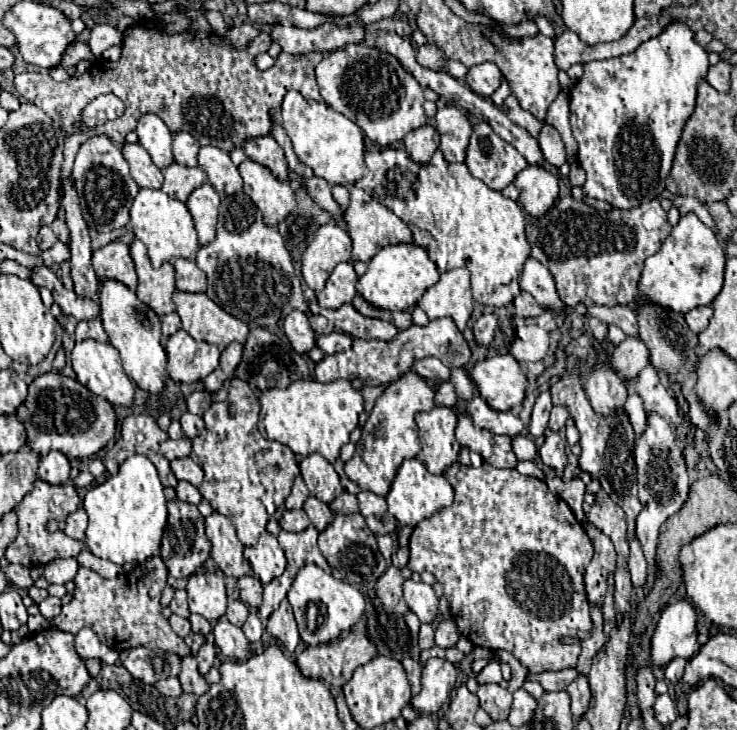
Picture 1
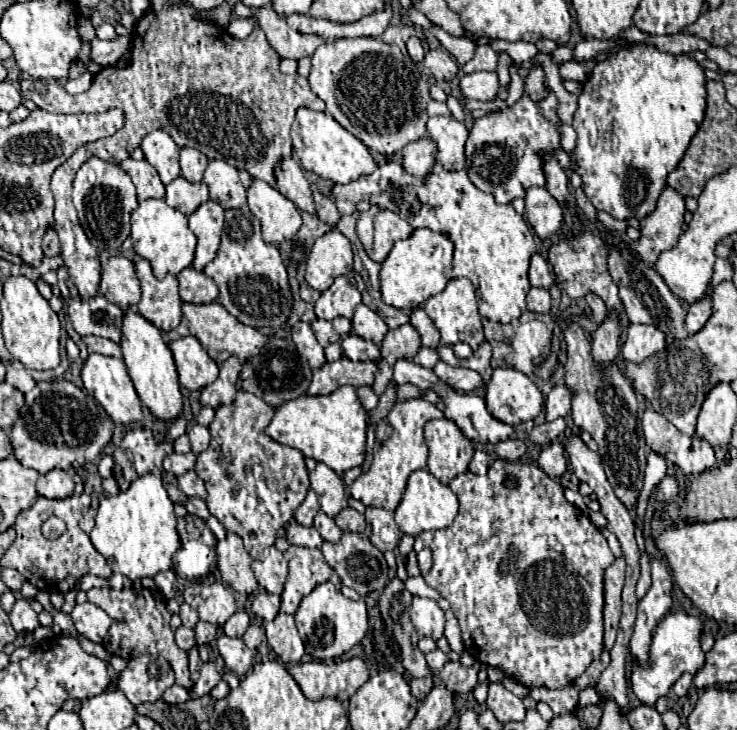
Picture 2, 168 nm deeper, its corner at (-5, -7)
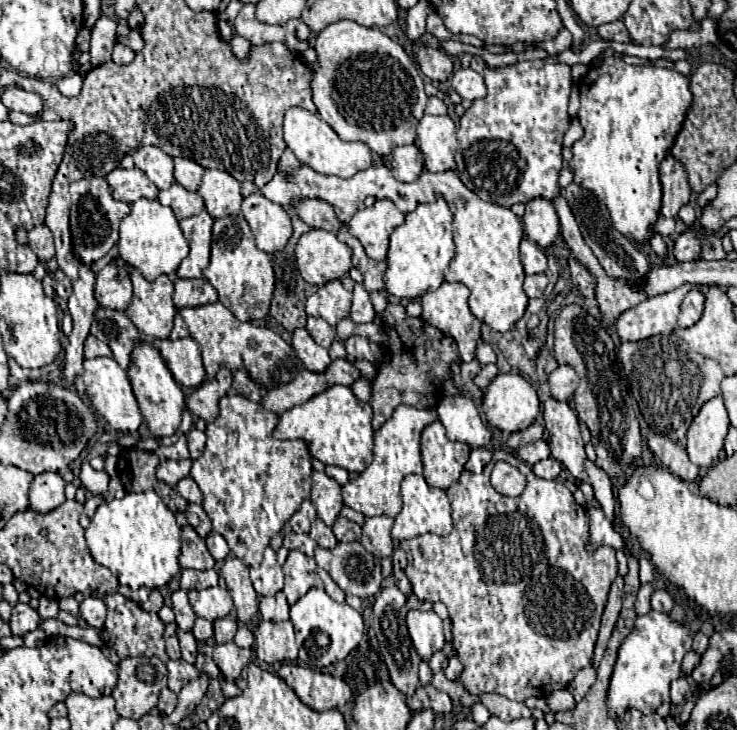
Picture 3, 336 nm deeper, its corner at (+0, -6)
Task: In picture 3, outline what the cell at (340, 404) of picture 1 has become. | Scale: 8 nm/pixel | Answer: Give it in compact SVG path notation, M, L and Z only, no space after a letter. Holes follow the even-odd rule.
M331 386L311 400L293 406L279 416L273 430L277 440L303 440L313 458L323 464L333 464L349 472L363 472L373 460L373 428L371 406L357 400L349 386Z

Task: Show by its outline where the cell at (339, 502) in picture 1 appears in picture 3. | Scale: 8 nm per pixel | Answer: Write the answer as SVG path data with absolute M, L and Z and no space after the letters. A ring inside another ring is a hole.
M339 516L335 520L335 524L333 524L333 532L335 532L339 542L351 542L351 540L359 540L361 526L351 522L351 520L347 520L347 518L343 518L343 516Z

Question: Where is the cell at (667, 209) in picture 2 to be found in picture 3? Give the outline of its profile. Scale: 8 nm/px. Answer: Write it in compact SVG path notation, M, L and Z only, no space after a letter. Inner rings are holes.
M667 156L661 162L659 176L661 176L661 186L663 186L659 216L675 218L679 208L685 206L691 198L691 188L687 184L687 172L683 172L683 166L673 156Z

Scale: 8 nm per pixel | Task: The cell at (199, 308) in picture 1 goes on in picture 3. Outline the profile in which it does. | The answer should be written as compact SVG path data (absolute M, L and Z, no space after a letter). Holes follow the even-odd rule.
M221 302L195 306L195 308L181 308L179 314L183 316L191 338L201 348L203 364L205 364L205 372L209 380L215 378L215 372L221 366L227 366L233 372L245 368L251 376L255 376L255 380L263 380L263 384L271 384L271 372L275 364L287 358L289 354L293 354L293 348L273 330L237 320L235 314L229 308L225 308Z

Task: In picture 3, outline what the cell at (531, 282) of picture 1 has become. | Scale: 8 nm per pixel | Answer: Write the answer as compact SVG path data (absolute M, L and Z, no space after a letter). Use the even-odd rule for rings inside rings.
M531 240L521 242L521 264L523 264L527 276L543 274L547 270L547 258L545 258L543 250Z

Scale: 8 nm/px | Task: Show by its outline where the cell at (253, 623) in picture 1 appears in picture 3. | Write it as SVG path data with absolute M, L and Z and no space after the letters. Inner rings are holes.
M243 624L243 626L239 626L239 630L237 630L237 634L235 634L235 644L237 646L241 646L241 648L251 648L251 644L253 644L253 632Z

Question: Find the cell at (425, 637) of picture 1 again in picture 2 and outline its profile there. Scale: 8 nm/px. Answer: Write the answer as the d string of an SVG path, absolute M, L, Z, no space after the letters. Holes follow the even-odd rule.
M436 649L436 651L432 651L432 653L426 655L426 661L428 661L428 667L432 669L432 677L438 679L438 675L440 675L444 663L446 663L446 653L442 653L440 649Z

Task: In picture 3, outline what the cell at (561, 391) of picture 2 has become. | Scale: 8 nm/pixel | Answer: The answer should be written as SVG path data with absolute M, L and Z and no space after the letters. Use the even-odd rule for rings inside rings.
M559 366L551 376L549 376L549 386L551 386L551 398L553 400L569 400L579 384L579 378L571 366Z

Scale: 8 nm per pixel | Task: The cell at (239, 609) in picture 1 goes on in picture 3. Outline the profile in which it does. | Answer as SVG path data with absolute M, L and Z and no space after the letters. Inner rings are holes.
M219 618L213 624L215 624L215 640L217 640L217 644L233 640L233 636L237 632L237 622L235 620L231 620L231 618Z

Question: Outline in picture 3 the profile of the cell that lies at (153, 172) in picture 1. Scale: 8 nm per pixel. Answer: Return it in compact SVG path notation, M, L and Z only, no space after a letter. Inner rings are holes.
M113 168L107 174L107 182L111 184L113 196L115 200L123 200L127 204L139 200L139 198L157 198L159 190L155 188L155 184L151 184L151 180L147 178L147 174L139 168Z

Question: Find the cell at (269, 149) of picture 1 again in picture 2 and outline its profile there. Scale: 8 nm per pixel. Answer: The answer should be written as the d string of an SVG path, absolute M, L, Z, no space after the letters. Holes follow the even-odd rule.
M284 159L276 169L276 189L288 197L300 211L316 215L316 205L312 201L310 183L304 175L302 165L296 159Z

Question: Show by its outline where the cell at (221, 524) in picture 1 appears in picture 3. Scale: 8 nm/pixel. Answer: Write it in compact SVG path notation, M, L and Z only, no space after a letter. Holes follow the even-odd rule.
M229 556L229 558L225 558L219 574L223 576L223 580L233 596L239 620L249 622L257 614L259 598L257 598L257 592L249 580L247 566L237 556Z

